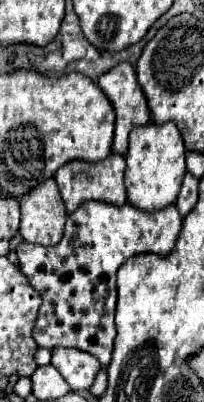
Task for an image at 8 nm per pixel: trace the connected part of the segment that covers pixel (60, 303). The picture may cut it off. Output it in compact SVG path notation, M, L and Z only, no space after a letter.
M84 202L74 214L68 214L64 238L60 244L44 248L36 244L22 242L16 250L20 258L20 270L28 278L30 286L42 296L42 308L34 326L34 340L40 348L54 350L54 348L78 348L98 358L102 366L108 366L112 360L112 346L116 338L116 270L136 254L158 254L168 256L174 250L178 234L182 230L182 218L176 206L166 206L152 214L140 212L138 208L124 204L124 206L110 206L104 202Z

